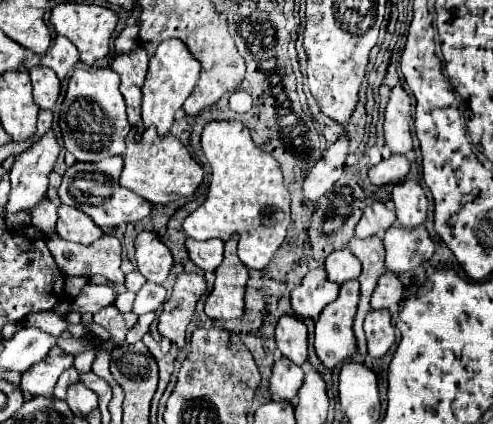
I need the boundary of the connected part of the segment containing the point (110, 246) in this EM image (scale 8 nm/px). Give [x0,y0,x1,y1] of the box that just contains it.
[46,233,124,285]

